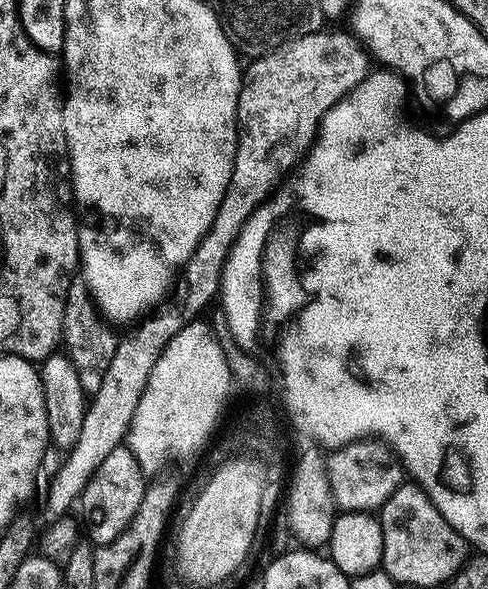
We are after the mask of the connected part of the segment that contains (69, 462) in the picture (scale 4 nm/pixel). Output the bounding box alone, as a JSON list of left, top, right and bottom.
[38,31,371,526]

